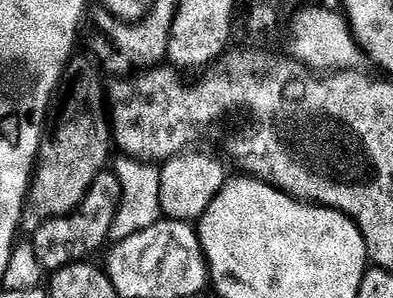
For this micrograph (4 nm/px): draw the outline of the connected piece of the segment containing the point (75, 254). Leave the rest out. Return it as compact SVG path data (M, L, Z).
M106 170L98 174L98 178L94 178L90 190L86 190L86 196L73 212L38 226L38 230L31 233L30 241L43 271L51 274L62 270L62 266L70 266L95 257L92 255L100 247L103 249L109 243L114 226L114 214L118 214L118 206L121 202L122 184L116 177L115 171Z

